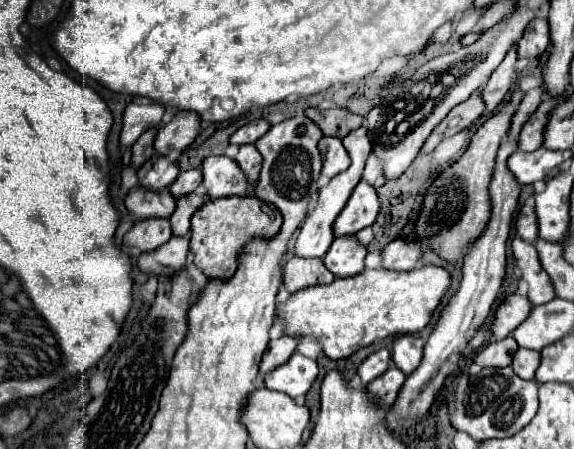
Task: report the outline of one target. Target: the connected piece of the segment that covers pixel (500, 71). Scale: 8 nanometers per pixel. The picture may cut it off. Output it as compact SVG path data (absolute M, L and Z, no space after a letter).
M513 47L513 49L507 53L507 57L501 61L501 65L493 71L493 75L489 77L487 85L481 89L487 111L495 111L495 107L503 101L503 97L507 95L507 91L513 87L511 75L515 73L515 69L513 69L515 61L517 61L517 51L515 51L515 47Z

